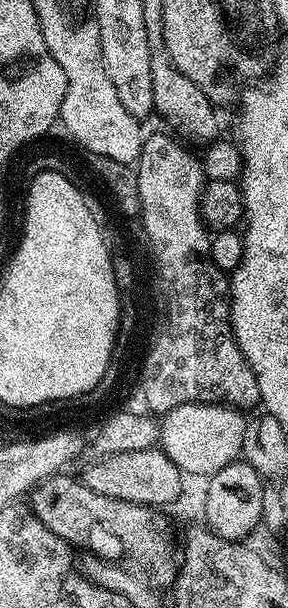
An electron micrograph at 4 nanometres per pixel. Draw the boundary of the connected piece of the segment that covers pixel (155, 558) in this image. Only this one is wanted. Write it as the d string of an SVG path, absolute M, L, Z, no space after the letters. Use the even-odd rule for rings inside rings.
M56 474L45 478L29 492L32 514L41 518L53 534L78 546L87 540L90 555L103 560L122 561L122 556L136 560L148 577L156 581L174 581L177 571L177 544L171 541L171 528L158 507L134 504L89 490L89 486L68 474ZM31 498L31 500L30 500ZM151 575L151 576L150 576ZM159 579L159 580L158 580Z

